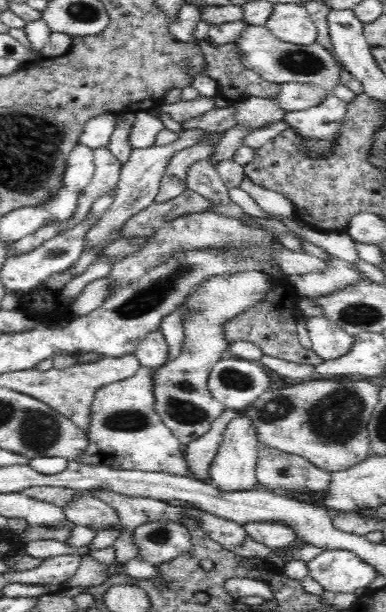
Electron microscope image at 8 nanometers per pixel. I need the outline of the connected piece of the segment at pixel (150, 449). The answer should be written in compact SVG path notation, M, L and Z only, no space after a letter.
M141 367L133 377L102 385L91 406L91 422L86 438L88 446L78 457L79 463L107 465L113 469L139 470L187 476L188 465L179 438L162 422L154 410L153 378L159 367Z

